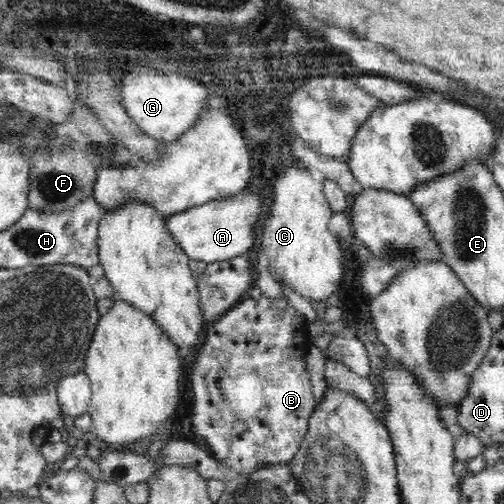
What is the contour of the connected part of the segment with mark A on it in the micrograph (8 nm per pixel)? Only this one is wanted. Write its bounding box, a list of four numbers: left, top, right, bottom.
[165,190,262,264]

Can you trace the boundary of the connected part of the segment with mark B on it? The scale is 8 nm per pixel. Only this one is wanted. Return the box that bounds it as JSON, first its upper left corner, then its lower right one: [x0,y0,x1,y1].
[191,292,316,476]

